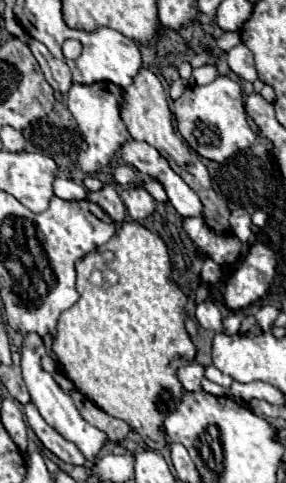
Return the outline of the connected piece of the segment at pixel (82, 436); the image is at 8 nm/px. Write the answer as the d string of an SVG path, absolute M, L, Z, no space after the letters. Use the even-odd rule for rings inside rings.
M28 334L24 338L24 344L22 344L22 350L20 350L20 356L22 356L22 378L26 382L26 388L32 396L32 404L38 408L40 416L60 434L64 436L66 440L70 440L82 454L84 458L88 460L88 464L96 464L96 458L100 454L102 448L106 448L110 444L110 438L94 428L92 424L88 424L82 414L78 412L78 408L74 408L74 402L70 400L70 396L66 396L66 392L62 392L62 388L54 382L54 378L42 370L40 366L40 358L44 354L44 344L42 344L42 338L38 334Z

